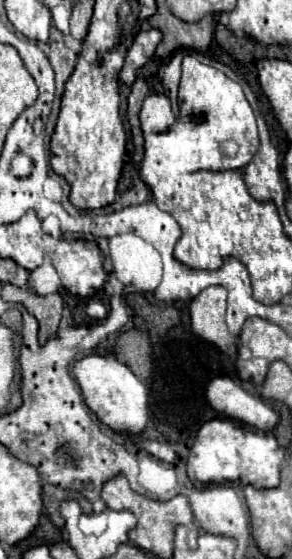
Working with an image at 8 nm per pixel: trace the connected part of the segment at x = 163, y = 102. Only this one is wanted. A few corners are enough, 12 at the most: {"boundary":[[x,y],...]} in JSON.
{"boundary":[[153,94],[139,120],[145,134],[169,132],[177,118],[169,98]]}

